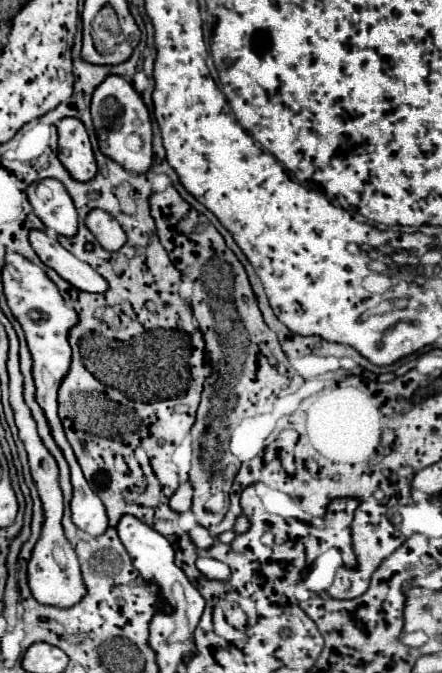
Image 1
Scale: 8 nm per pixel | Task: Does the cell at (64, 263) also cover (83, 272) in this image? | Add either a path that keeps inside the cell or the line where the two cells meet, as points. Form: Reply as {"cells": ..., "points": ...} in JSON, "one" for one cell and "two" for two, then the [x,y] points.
{"cells":"one","points":[[74,267]]}

